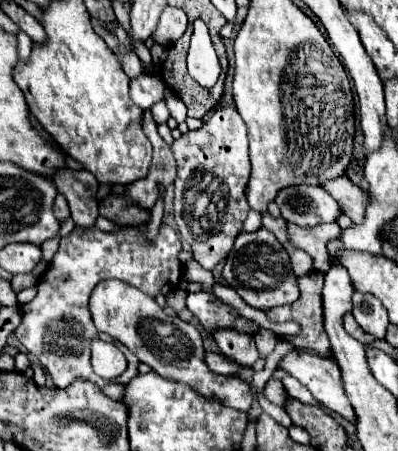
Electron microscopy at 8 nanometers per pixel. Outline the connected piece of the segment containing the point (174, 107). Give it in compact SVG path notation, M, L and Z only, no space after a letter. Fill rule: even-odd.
M169 95L169 97L165 99L165 103L167 103L167 107L169 107L171 117L173 117L177 123L185 121L185 117L187 117L187 107L185 107L185 103L183 103L177 95Z

